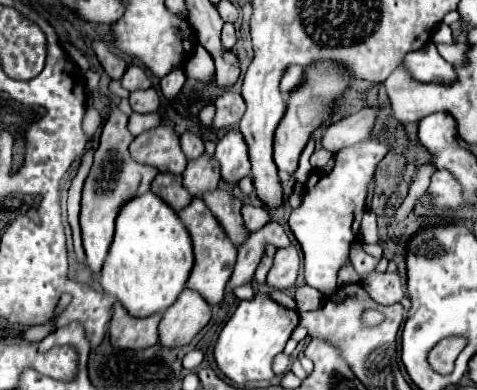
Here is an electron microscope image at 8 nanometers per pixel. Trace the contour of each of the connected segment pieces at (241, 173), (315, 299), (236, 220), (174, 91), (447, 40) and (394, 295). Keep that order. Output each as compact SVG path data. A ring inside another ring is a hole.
M229 130L219 142L215 150L215 158L221 164L221 176L229 184L237 184L251 172L247 144L239 130Z
M301 286L295 292L295 302L297 302L299 310L317 310L323 304L323 294L319 294L311 286Z
M215 188L213 192L207 192L201 198L205 200L205 204L209 204L209 210L217 216L217 220L225 228L227 236L233 238L233 244L239 246L249 234L243 228L243 218L241 218L243 202L237 196L233 196L233 192L221 190L221 188Z
M181 68L171 70L165 78L161 78L161 90L167 98L175 98L185 84L185 72Z
M437 24L433 30L433 42L435 44L451 44L453 42L453 33L447 24Z
M397 272L369 274L361 284L377 304L397 304L407 296L407 288Z

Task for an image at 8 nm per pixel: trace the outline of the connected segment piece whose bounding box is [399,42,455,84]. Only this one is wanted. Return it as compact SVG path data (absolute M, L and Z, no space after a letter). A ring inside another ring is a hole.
M429 42L427 48L421 48L417 52L409 52L399 66L403 66L413 80L417 82L453 82L455 72L449 62L443 60L443 56L437 52L435 44Z

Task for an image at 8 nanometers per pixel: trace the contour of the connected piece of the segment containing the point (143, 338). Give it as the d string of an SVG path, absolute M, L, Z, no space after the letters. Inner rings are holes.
M121 302L113 304L113 318L109 322L109 338L115 348L147 348L159 342L161 314L147 318L131 316Z

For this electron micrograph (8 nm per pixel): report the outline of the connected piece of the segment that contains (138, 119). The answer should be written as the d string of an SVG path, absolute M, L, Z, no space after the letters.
M131 114L129 116L129 130L137 136L153 126L159 126L161 124L161 116L159 114Z

